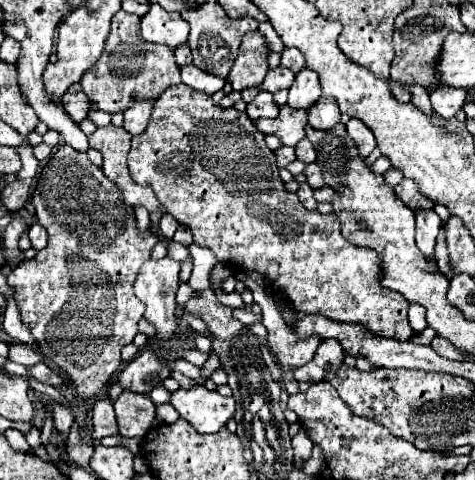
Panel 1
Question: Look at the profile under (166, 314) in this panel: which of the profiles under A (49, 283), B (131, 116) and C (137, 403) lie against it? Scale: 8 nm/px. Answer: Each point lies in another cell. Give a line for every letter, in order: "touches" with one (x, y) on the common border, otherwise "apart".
A: touches (134, 291)
B: apart
C: apart

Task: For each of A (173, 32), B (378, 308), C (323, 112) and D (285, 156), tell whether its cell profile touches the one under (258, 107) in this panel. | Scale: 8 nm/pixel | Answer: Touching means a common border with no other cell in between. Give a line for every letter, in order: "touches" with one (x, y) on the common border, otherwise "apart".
A: apart
B: touches (250, 117)
C: apart
D: apart

